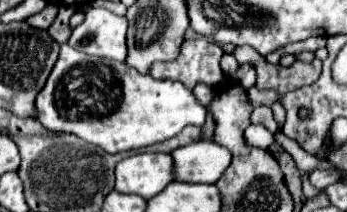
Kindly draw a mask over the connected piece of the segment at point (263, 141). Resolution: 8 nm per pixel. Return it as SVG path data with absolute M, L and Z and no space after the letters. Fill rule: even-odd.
M250 124L244 130L244 138L246 138L246 146L254 146L254 148L260 148L260 150L266 150L274 142L272 132L262 128L260 124Z

